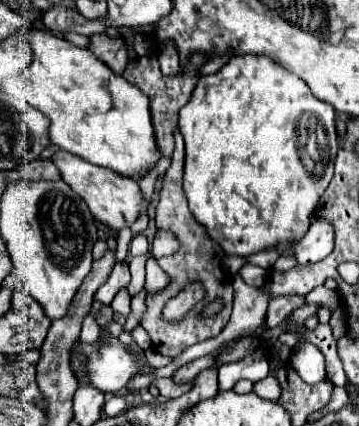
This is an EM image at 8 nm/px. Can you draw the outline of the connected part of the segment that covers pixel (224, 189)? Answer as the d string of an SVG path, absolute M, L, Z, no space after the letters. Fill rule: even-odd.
M237 54L219 72L201 76L195 90L193 90L193 94L191 94L191 100L181 108L181 112L179 112L179 128L181 128L181 134L183 134L185 144L187 144L187 148L185 148L187 166L185 166L183 188L185 188L185 194L187 194L187 200L189 200L189 208L193 208L193 216L197 216L197 220L201 220L201 224L205 224L207 234L221 244L225 254L249 256L253 252L261 252L261 250L275 248L275 246L281 246L281 244L287 246L287 244L297 242L309 230L309 216L311 216L317 200L323 196L325 188L329 186L329 182L331 182L329 176L333 176L333 172L329 172L329 168L325 168L323 176L315 178L301 164L301 156L297 152L297 120L301 120L301 116L305 116L305 112L317 112L317 120L321 120L321 128L325 128L325 136L329 136L329 156L335 156L335 152L337 152L337 130L335 130L335 112L333 112L333 108L329 108L325 102L317 100L309 92L309 86L299 76L293 76L293 74L285 72L281 66L273 64L273 60L269 60L265 56L257 56L257 54Z

